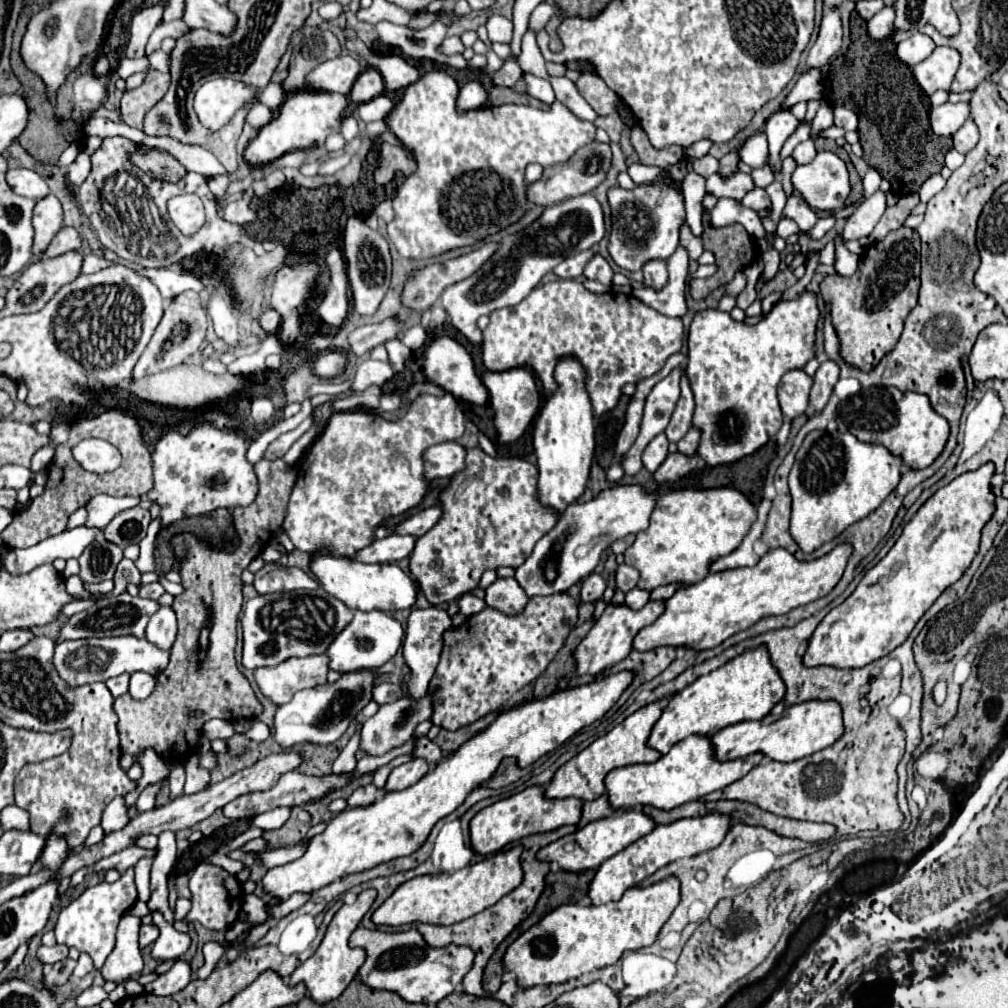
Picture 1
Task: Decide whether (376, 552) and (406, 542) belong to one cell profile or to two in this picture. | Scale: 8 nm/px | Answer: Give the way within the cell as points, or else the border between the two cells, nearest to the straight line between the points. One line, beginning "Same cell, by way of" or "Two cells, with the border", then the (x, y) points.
Same cell, by way of (391, 543)

